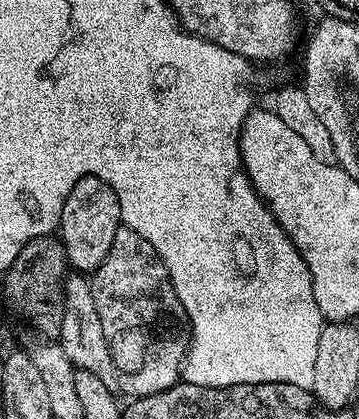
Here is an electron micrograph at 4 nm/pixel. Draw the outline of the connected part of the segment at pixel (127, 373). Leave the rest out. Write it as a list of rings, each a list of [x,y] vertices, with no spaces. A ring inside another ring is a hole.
[[[120,226],[117,238],[113,238],[113,246],[109,246],[109,254],[105,254],[105,262],[101,262],[101,266],[95,269],[90,282],[93,302],[97,302],[97,314],[101,317],[101,330],[105,330],[115,373],[119,376],[118,387],[124,388],[128,397],[134,398],[157,394],[180,383],[189,332],[185,327],[183,307],[179,305],[171,280],[155,255],[153,246],[149,246],[149,242],[141,238],[141,234]]]

